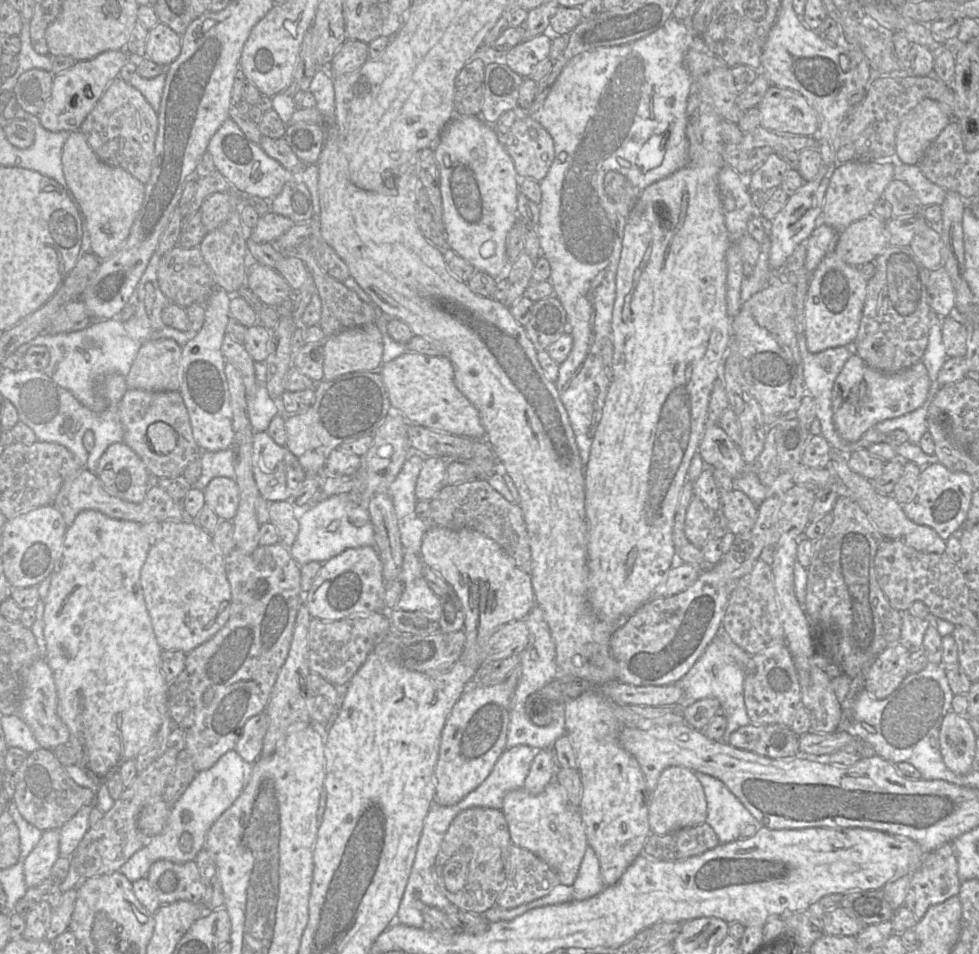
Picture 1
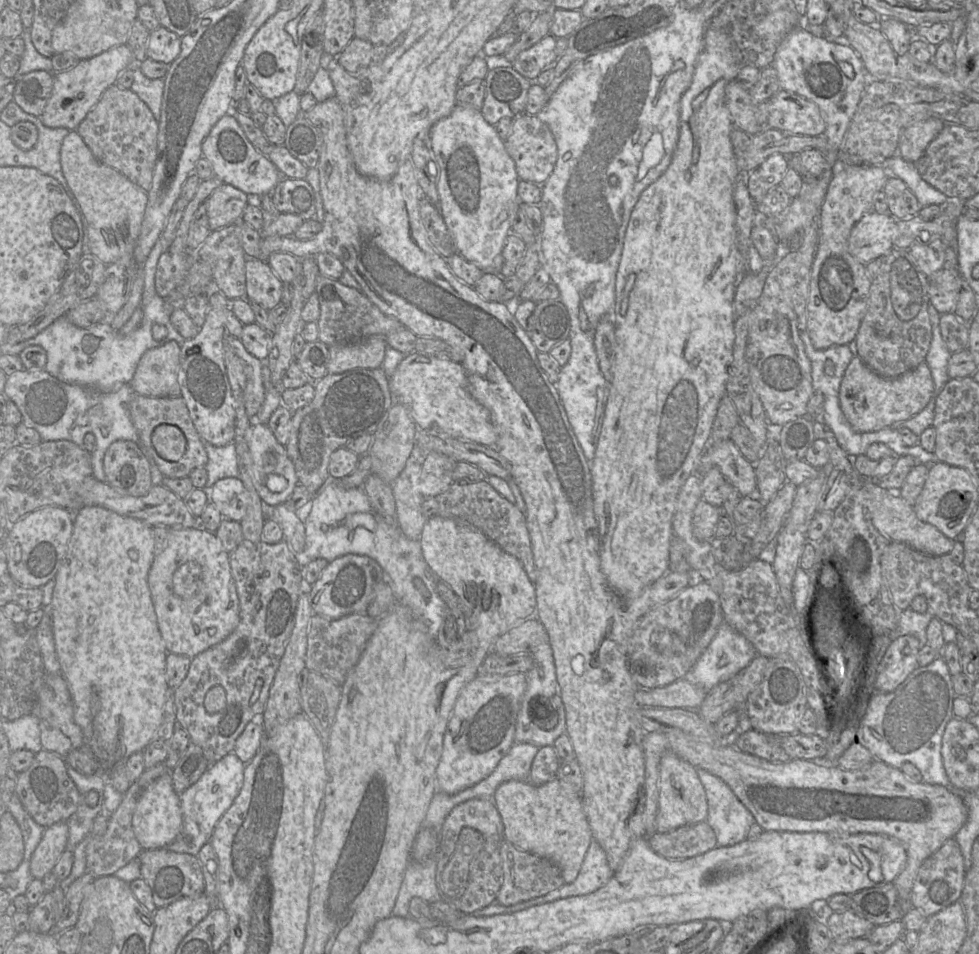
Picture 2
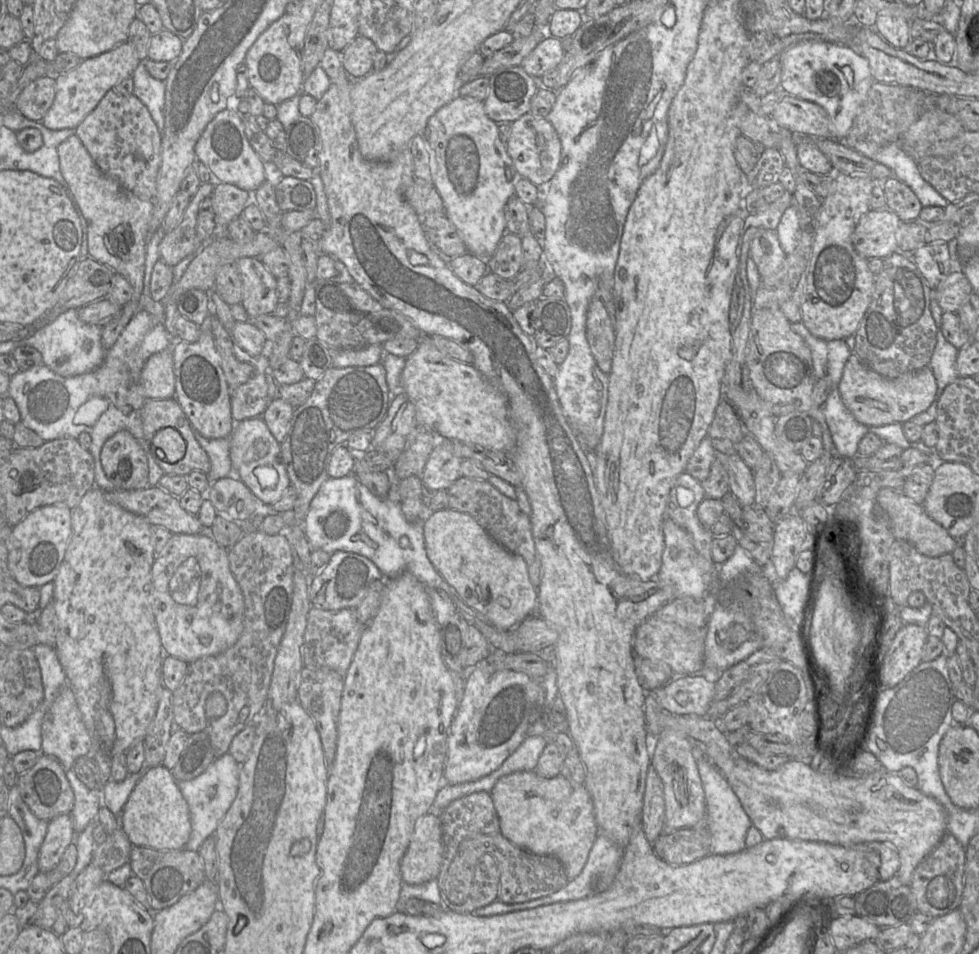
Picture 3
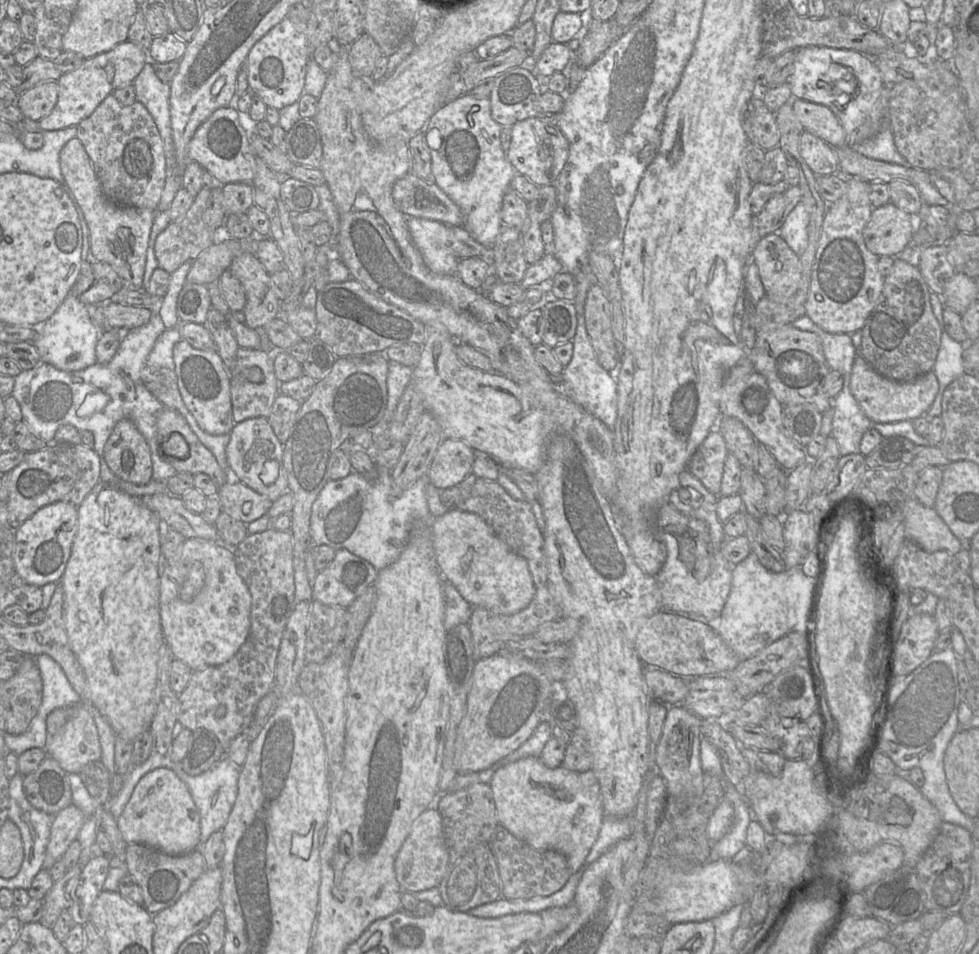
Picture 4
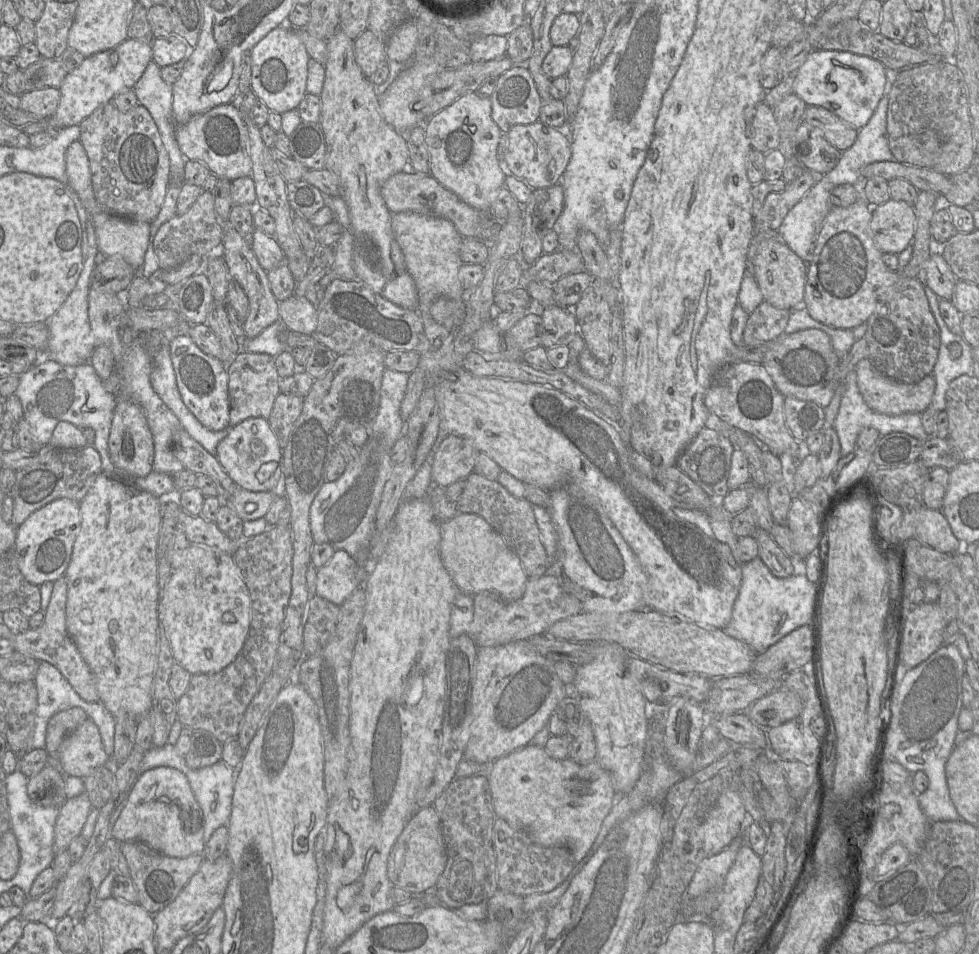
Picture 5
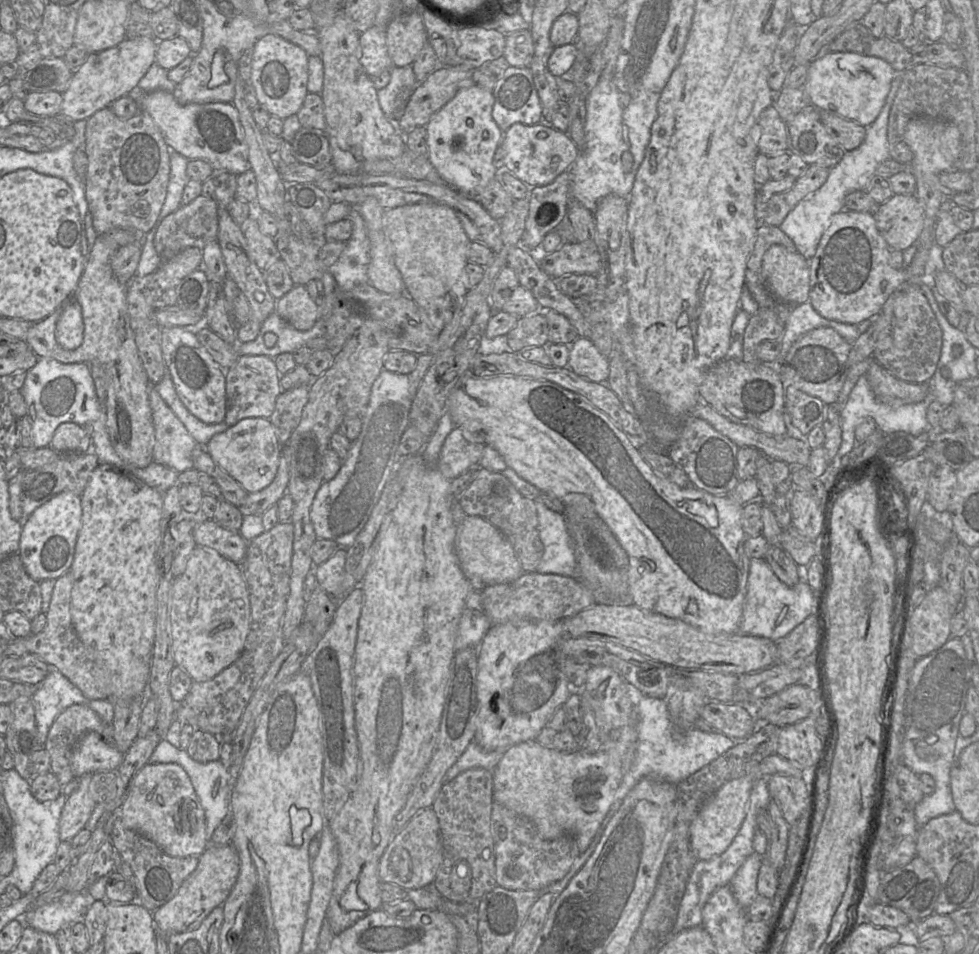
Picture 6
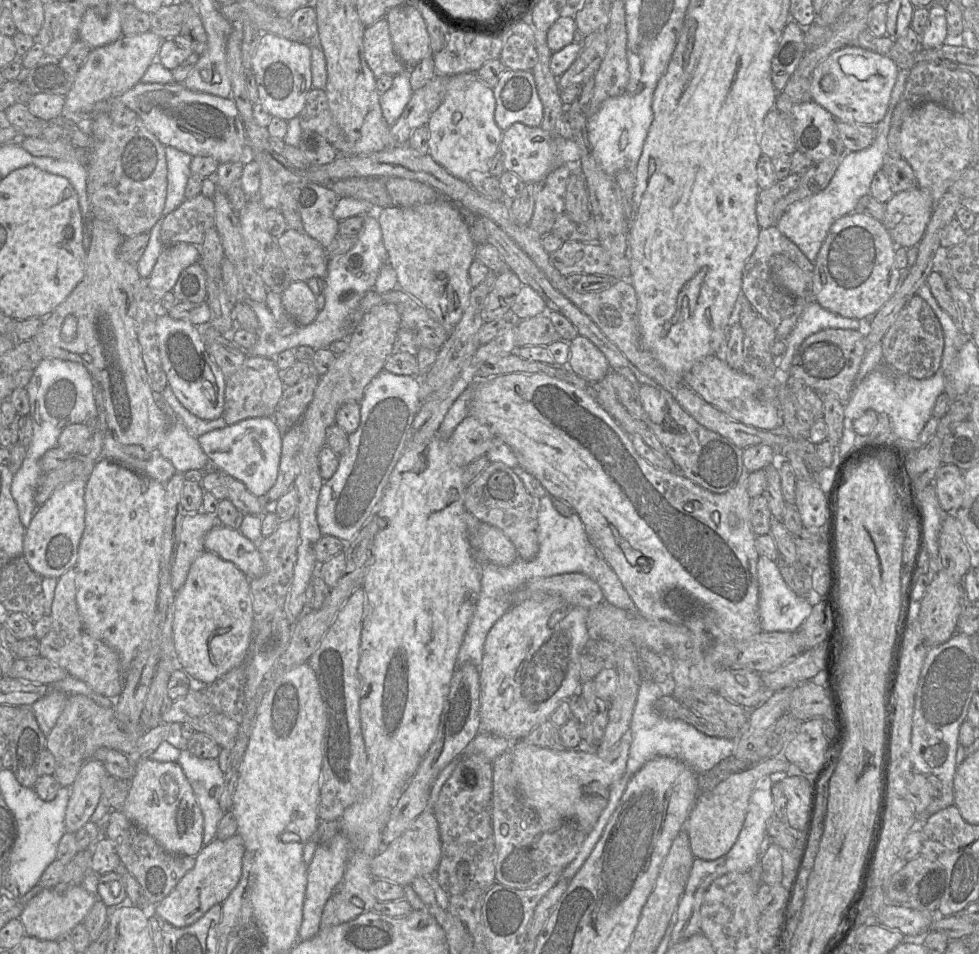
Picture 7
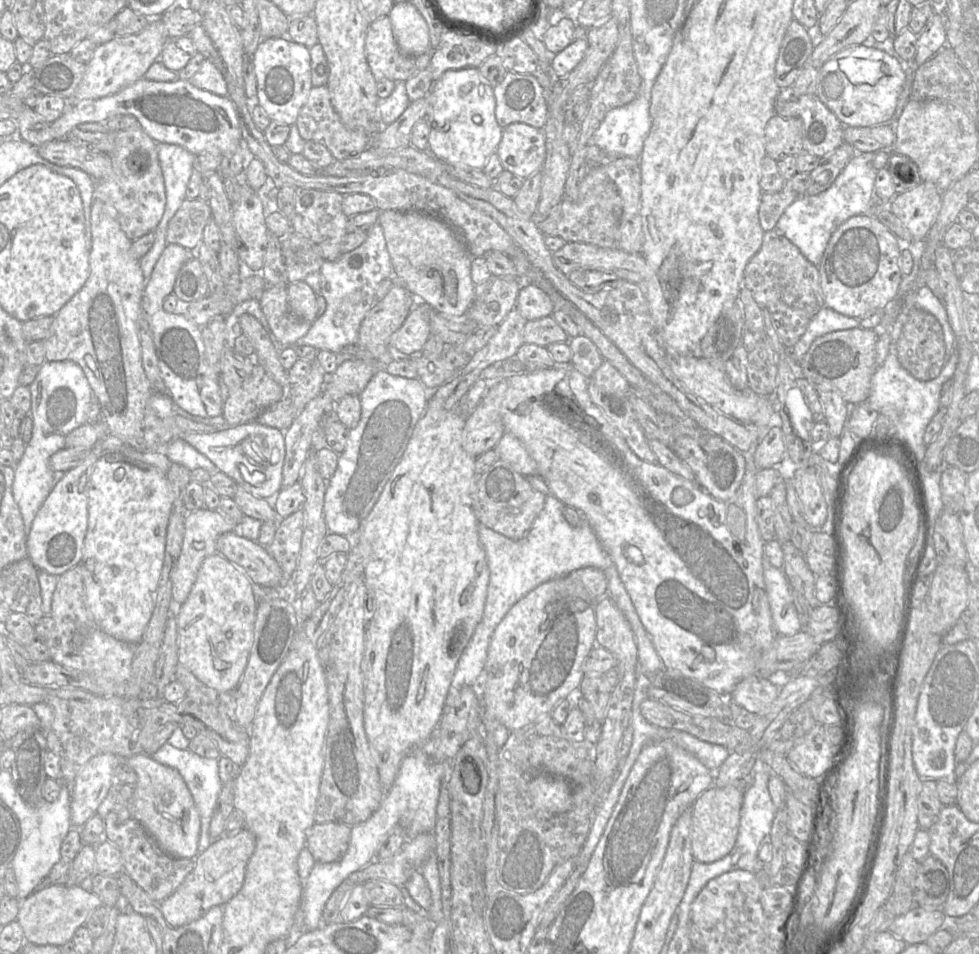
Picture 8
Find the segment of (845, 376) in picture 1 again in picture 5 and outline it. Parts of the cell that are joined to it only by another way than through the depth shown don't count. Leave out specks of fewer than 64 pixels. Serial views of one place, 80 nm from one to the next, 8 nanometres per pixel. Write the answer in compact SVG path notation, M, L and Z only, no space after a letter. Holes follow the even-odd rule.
M868 358L861 359L855 367L857 384L865 403L874 411L887 415L922 413L930 405L935 392L936 380L933 374L917 383L904 383L888 378Z

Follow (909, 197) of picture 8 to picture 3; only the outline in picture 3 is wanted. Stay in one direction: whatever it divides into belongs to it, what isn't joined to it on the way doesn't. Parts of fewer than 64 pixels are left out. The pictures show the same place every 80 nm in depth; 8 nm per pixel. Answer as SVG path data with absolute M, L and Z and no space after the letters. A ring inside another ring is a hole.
M870 209L857 224L852 242L860 256L885 259L898 250L897 233L901 219L890 209Z

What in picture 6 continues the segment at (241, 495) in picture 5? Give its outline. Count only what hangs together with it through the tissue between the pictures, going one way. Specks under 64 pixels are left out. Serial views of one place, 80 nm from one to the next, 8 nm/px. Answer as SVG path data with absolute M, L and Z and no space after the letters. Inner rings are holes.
M284 447L279 460L279 466L274 480L266 488L248 493L243 504L238 507L243 516L262 515L269 507L276 505L286 493L289 482L289 463L284 454Z

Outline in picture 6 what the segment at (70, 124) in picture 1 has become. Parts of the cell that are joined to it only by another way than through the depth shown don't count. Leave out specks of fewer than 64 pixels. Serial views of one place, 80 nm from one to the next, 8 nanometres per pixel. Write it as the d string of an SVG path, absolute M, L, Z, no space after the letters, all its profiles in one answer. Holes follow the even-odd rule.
M153 37L125 38L112 48L89 54L85 63L73 74L63 93L61 114L75 122L87 120L98 110L109 107L118 98L135 94L139 81L156 62L157 43Z

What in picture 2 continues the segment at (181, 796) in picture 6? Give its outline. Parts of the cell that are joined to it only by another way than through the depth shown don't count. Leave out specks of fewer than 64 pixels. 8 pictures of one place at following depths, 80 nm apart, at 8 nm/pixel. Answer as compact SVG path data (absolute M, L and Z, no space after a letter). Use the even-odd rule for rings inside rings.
M168 772L151 783L138 799L132 816L133 832L143 850L160 849L177 838L182 825L180 797L173 789L171 772Z

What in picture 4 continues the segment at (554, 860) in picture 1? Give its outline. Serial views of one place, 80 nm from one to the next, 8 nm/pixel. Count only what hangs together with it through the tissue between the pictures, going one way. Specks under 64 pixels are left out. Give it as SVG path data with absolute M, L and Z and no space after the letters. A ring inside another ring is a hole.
M530 756L497 769L489 785L500 825L534 849L561 852L567 858L571 873L579 870L598 836L605 816L600 786L592 770L576 772L562 766L548 768L540 757Z

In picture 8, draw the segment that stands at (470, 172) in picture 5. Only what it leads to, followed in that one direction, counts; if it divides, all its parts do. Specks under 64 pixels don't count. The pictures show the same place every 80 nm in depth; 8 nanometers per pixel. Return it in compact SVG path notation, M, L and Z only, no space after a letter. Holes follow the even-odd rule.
M478 68L445 71L427 95L428 113L425 120L430 127L429 152L445 164L483 169L489 157L496 152L502 138L502 128L495 116L494 90L481 76Z

